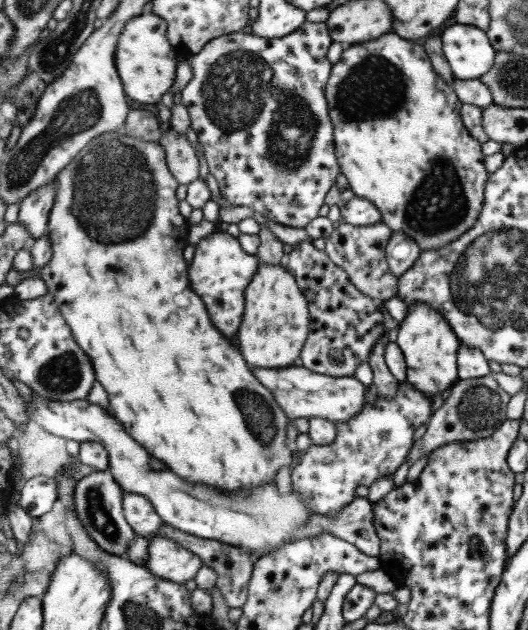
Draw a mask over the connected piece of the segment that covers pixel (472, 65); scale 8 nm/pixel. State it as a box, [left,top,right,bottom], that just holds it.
[438,21,495,79]

